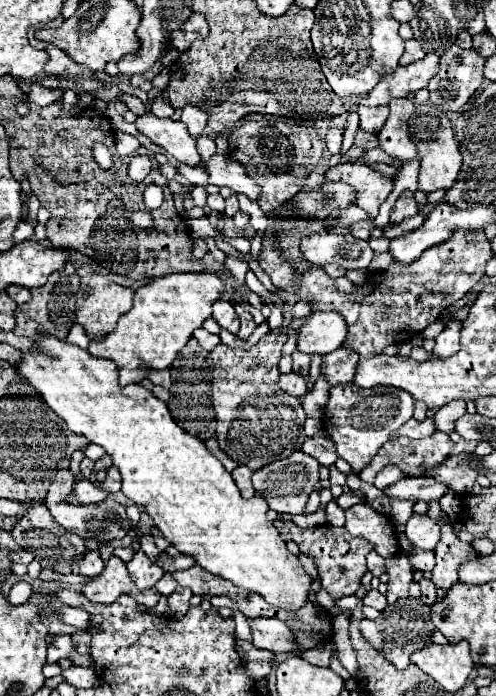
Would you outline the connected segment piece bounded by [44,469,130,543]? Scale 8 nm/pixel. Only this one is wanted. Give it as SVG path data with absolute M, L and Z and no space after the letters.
M62 469L58 471L54 483L50 485L50 491L44 499L46 507L50 509L52 517L70 533L76 533L84 539L94 539L98 543L108 543L112 539L122 539L124 533L130 529L130 519L126 515L126 507L120 505L118 501L114 499L104 499L102 503L96 503L96 505L74 505L74 503L68 503L66 497L70 495L72 491L72 485L74 485L76 477L70 473L70 469Z

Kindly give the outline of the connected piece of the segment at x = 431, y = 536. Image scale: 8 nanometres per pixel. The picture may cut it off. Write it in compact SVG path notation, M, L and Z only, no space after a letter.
M412 515L406 523L404 533L414 547L424 551L434 551L436 543L440 541L438 525L434 525L434 521L430 521L426 515Z

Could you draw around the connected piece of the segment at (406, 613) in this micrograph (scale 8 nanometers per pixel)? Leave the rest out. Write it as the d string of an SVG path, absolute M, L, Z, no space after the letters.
M398 599L394 607L388 607L382 611L378 619L362 619L360 631L362 635L376 647L386 653L388 659L394 661L398 669L404 669L410 663L410 653L414 649L422 649L422 645L430 643L430 631L434 627L430 625L430 607L422 603L420 599Z

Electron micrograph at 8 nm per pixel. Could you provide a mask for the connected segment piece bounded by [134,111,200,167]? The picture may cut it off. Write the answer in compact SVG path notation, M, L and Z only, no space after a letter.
M146 111L144 115L136 117L134 125L154 145L164 147L166 153L174 159L192 167L200 161L200 155L196 151L196 139L182 123L174 123L174 119L160 119L152 111Z

